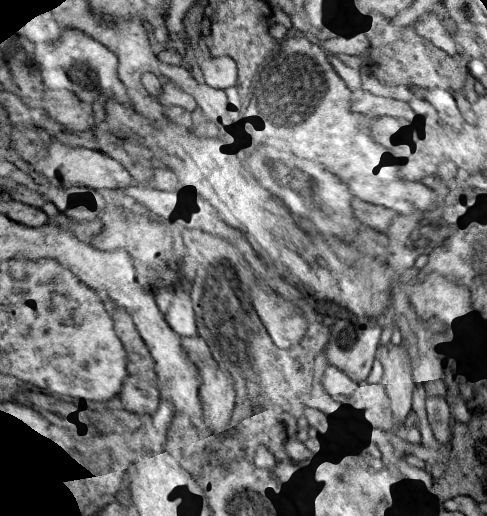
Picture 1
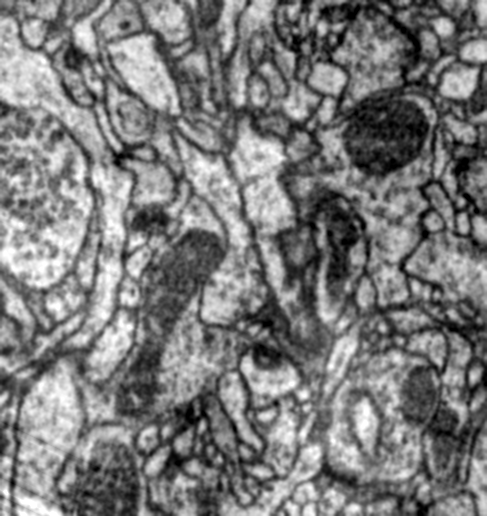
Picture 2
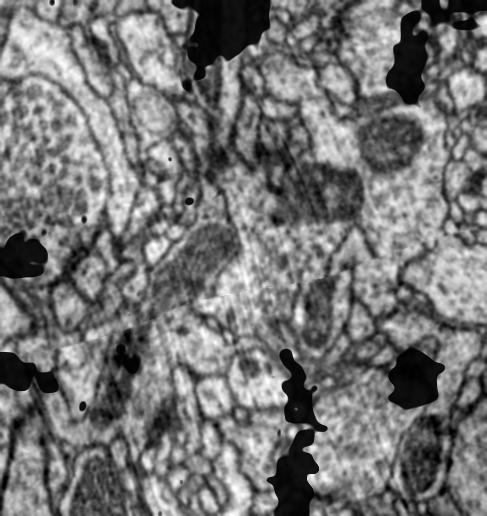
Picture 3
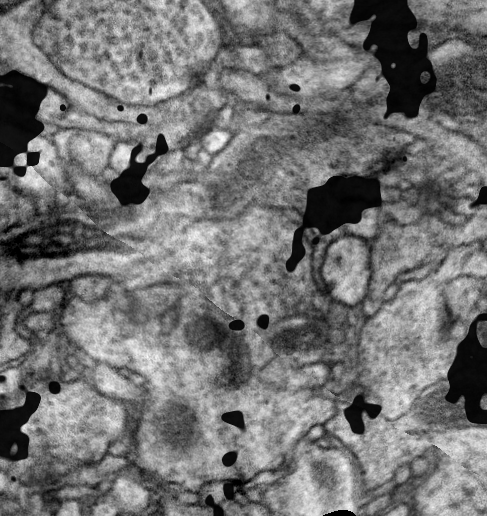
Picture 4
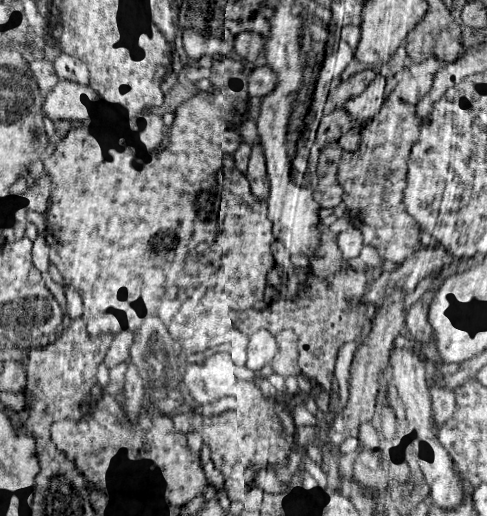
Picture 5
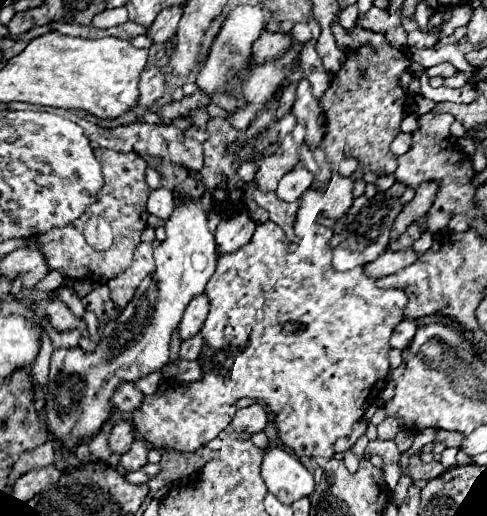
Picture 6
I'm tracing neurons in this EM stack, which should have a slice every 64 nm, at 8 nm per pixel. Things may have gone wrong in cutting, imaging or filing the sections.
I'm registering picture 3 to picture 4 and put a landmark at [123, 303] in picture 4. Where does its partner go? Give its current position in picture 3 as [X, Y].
[270, 111]

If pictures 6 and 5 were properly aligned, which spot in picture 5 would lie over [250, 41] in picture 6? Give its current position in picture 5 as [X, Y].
[373, 414]

